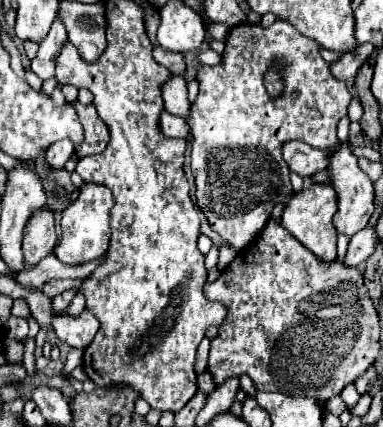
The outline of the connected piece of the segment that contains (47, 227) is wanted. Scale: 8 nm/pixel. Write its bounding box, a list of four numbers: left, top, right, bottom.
[22,208,56,266]

